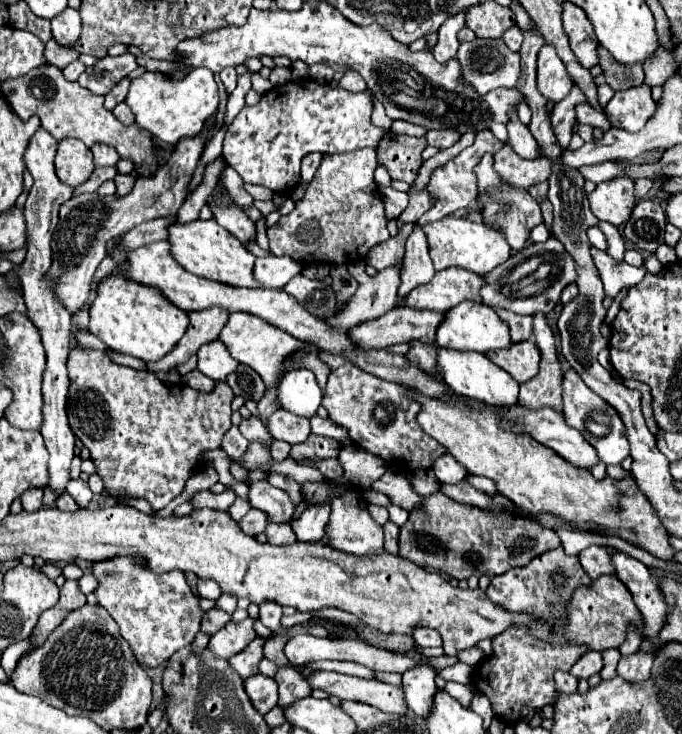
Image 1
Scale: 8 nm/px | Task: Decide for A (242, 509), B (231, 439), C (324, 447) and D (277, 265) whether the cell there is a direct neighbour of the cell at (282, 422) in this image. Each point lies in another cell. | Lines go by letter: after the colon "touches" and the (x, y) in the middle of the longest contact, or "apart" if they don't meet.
A: apart
B: apart
C: touches (302, 441)
D: apart

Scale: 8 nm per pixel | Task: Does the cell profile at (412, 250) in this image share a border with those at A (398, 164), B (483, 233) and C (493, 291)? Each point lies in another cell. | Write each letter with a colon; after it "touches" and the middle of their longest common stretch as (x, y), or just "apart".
A: apart
B: touches (429, 249)
C: apart

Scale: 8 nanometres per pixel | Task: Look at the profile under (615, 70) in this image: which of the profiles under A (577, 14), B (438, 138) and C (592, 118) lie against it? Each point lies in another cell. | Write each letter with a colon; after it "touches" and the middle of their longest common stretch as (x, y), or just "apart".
A: touches (597, 54)
B: apart
C: apart

